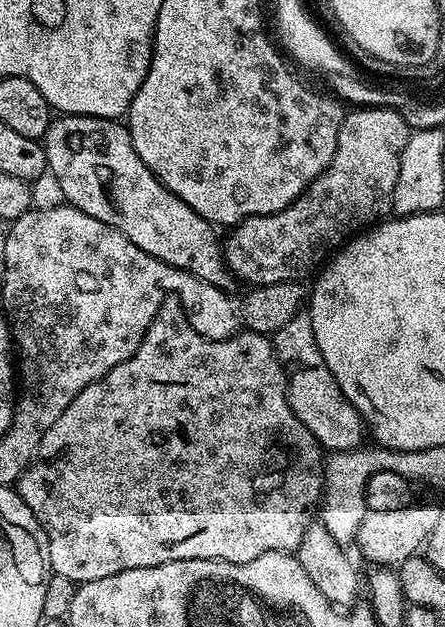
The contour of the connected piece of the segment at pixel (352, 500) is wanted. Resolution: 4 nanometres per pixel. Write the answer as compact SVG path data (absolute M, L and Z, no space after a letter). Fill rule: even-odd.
M373 448L366 450L336 450L325 459L322 467L322 501L320 503L320 521L334 539L343 547L349 547L358 537L360 520L366 515L366 485L376 472L384 472L382 466L402 466L402 450Z

